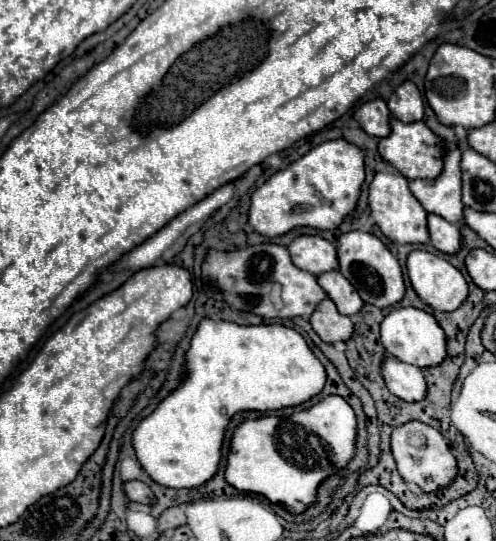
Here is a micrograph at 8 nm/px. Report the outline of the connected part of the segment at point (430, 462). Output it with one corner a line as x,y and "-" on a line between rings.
418,421
404,423
402,427
396,427
392,431
392,453
394,453
398,473
402,475
402,479
406,483
418,485
424,493
434,493
438,489
448,487
458,473
456,457
452,455
442,433
434,427
418,423

